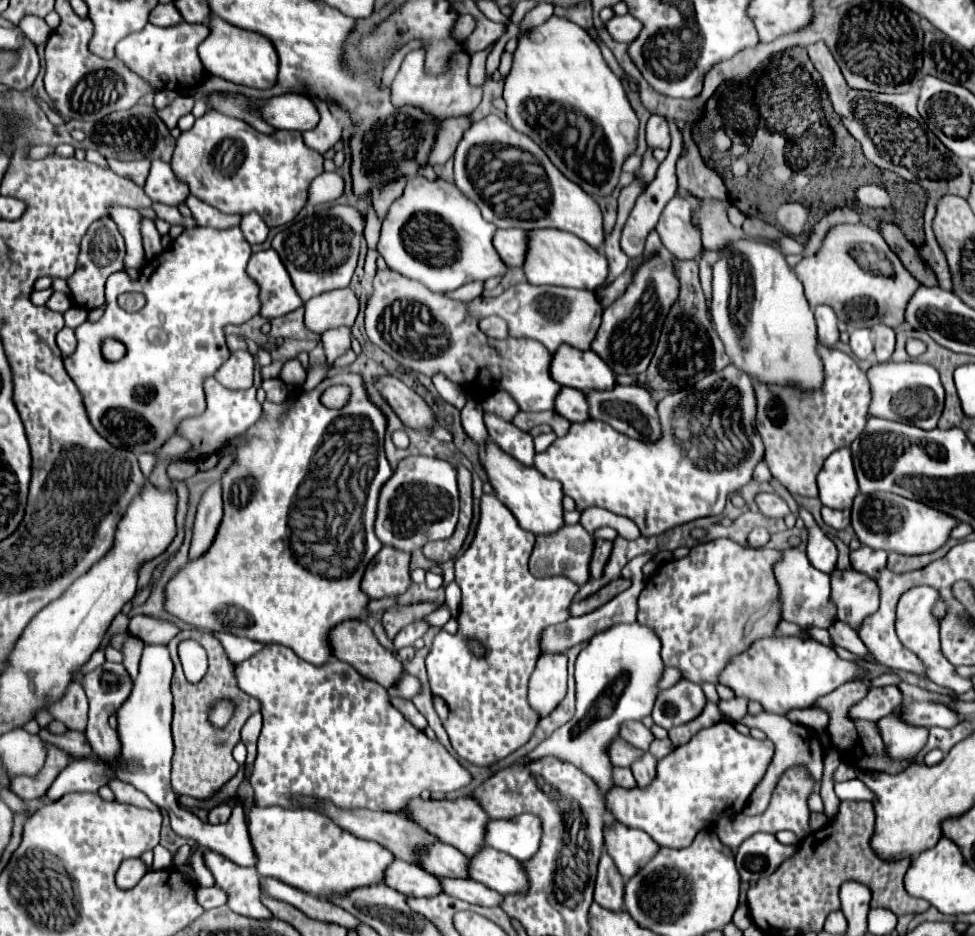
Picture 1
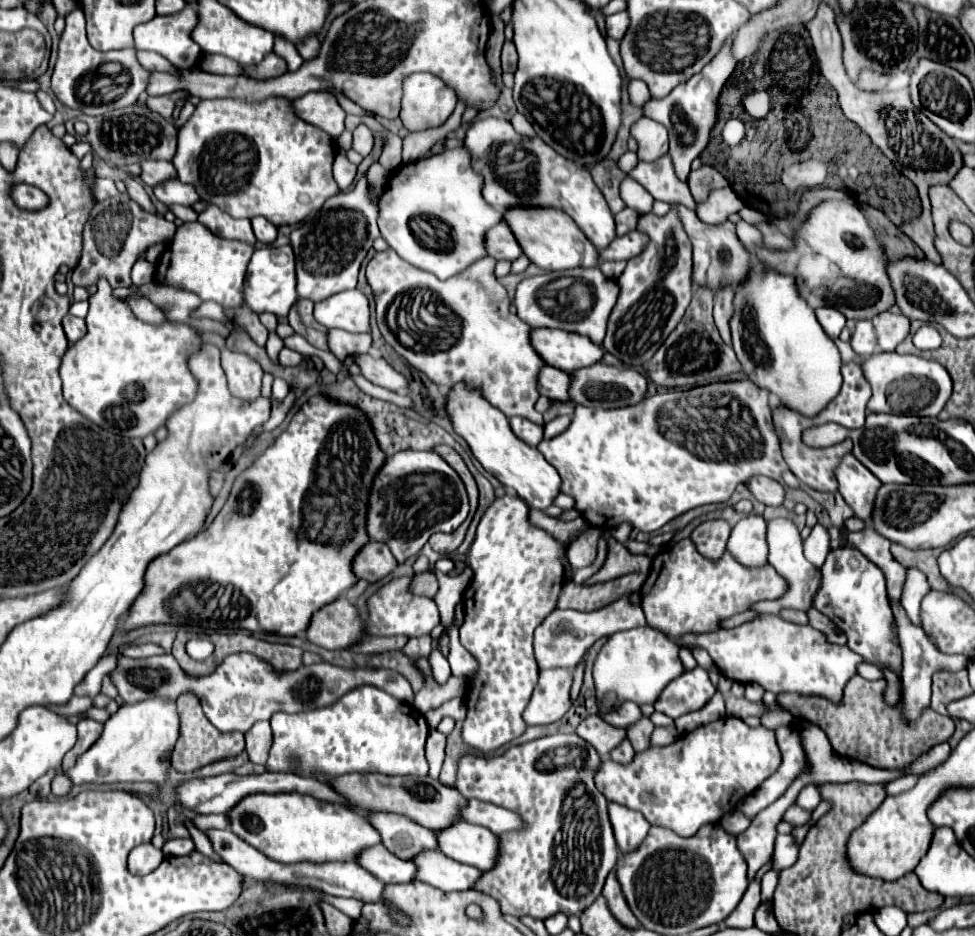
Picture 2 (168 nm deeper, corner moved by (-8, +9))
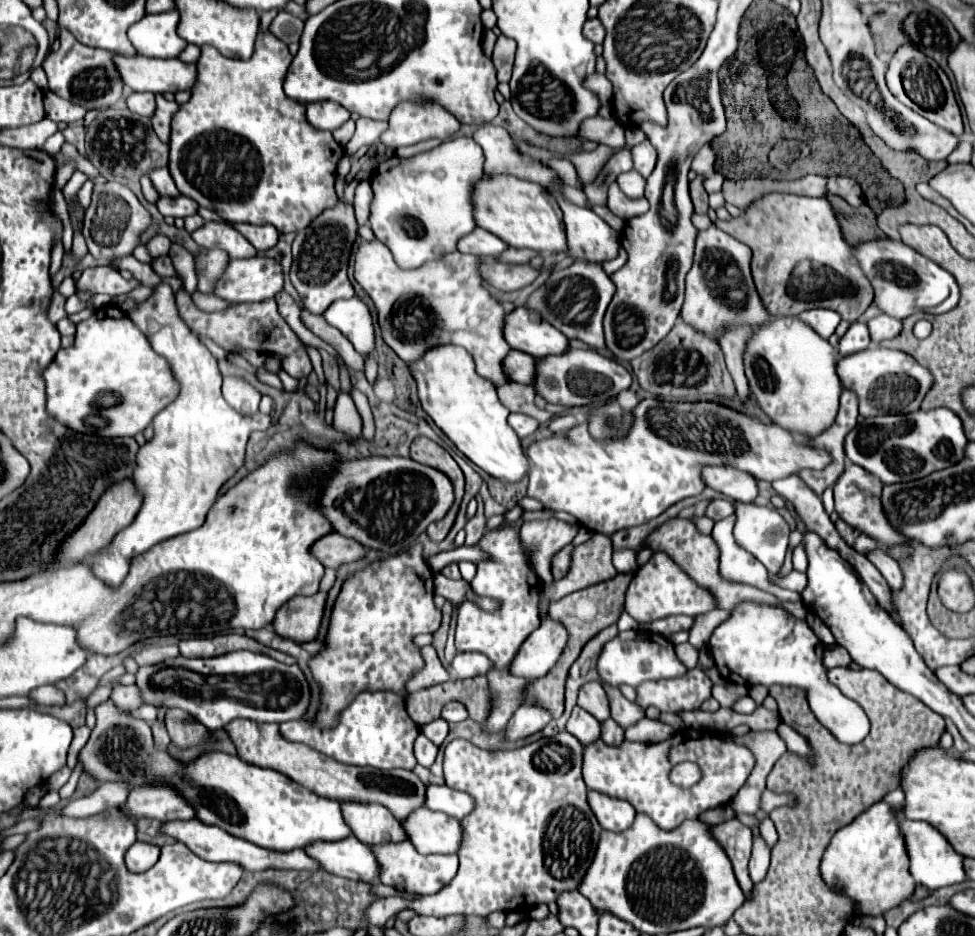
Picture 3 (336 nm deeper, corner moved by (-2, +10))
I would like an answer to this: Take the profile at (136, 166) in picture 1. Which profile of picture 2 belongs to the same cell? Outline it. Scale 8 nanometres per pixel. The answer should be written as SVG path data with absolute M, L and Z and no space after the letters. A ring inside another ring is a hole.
M162 159L142 161L140 167L142 167L140 179L142 179L146 185L150 185L150 187L156 185L156 181L164 181L164 177L170 177L172 173L176 173L172 161L162 161Z

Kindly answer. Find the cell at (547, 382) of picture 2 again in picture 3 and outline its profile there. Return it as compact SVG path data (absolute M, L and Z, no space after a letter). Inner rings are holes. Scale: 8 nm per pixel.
M510 350L506 354L506 360L502 360L502 370L508 376L508 380L520 382L520 384L532 384L534 380L534 356L518 350Z

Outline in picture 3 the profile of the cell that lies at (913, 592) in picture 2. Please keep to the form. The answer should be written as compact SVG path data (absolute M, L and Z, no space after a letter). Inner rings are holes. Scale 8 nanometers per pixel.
M874 548L872 552L866 554L866 558L878 568L878 572L886 578L886 582L892 590L902 588L902 572L898 568L898 562L892 560L882 548Z

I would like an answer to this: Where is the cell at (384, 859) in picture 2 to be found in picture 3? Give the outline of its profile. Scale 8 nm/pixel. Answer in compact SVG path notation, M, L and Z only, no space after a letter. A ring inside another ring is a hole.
M348 836L336 842L316 840L308 844L306 854L318 864L342 878L374 882L378 878L378 864L366 844L362 844L356 836Z

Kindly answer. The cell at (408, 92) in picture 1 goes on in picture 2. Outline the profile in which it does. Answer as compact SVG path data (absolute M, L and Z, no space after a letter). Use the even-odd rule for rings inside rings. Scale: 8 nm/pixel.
M412 73L402 83L400 119L410 131L442 125L456 107L456 91L432 73Z

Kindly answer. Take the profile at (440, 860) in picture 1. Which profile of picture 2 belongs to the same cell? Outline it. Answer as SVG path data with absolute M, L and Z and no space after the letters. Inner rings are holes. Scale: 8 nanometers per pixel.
M376 813L376 821L370 821L380 837L384 847L400 859L412 859L422 851L438 851L436 831L430 831L408 817L398 817L396 813Z

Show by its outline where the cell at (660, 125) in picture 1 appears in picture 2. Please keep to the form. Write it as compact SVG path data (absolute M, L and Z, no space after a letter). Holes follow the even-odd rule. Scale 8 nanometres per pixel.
M642 117L632 125L632 137L638 141L638 157L644 161L668 153L668 129L650 117Z

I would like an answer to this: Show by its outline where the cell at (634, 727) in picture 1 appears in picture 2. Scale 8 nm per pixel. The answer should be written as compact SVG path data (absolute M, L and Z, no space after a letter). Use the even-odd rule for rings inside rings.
M626 703L620 709L614 709L612 713L600 713L600 717L604 717L610 725L618 725L618 727L630 727L636 721L642 719L642 711L636 703Z

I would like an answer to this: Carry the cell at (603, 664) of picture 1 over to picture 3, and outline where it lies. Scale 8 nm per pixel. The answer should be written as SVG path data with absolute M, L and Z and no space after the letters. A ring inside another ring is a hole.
M628 630L628 632L620 632L614 640L606 644L598 660L598 672L600 672L600 680L606 684L612 684L612 686L628 684L636 688L640 682L646 682L646 680L684 676L686 666L678 660L672 642L666 640L664 636L648 630Z

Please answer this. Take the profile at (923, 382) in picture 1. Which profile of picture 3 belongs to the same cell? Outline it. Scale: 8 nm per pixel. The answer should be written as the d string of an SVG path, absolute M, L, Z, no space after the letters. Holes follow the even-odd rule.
M872 346L858 354L840 358L836 362L836 374L842 386L858 396L858 410L862 418L916 412L932 384L930 372L926 372L926 368L922 368L910 354L880 346Z

